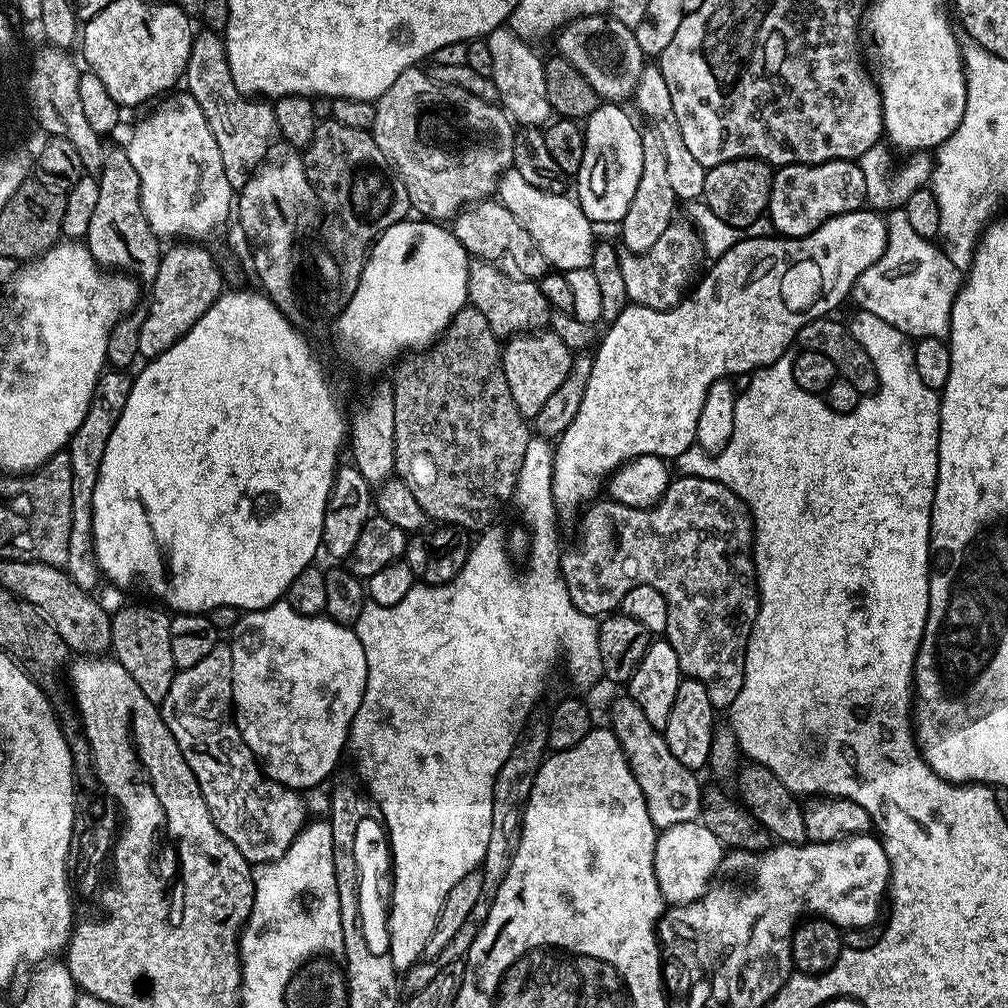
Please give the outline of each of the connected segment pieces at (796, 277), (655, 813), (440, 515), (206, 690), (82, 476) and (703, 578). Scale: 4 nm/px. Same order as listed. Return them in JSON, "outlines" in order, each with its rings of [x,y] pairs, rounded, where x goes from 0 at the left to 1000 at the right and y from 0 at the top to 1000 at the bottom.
{"outlines":[[[[854,208],[852,210],[837,210],[833,214],[824,214],[815,224],[812,224],[802,234],[783,236],[773,232],[746,232],[743,238],[734,238],[727,246],[722,246],[706,262],[702,271],[697,271],[696,277],[686,287],[685,293],[676,298],[665,308],[649,308],[636,302],[624,301],[621,308],[613,315],[607,317],[603,322],[603,330],[598,330],[594,341],[590,344],[587,353],[587,366],[585,367],[585,379],[581,379],[581,395],[577,395],[577,403],[573,403],[573,411],[565,423],[562,423],[560,430],[550,440],[550,474],[548,475],[548,493],[553,505],[557,509],[567,508],[570,504],[578,505],[584,498],[590,497],[596,491],[601,477],[612,464],[622,460],[624,456],[634,452],[663,452],[678,453],[679,447],[690,440],[690,428],[692,427],[692,413],[696,411],[696,399],[700,399],[700,387],[708,383],[708,379],[719,375],[731,375],[739,369],[745,371],[752,365],[759,365],[761,361],[767,361],[773,353],[783,348],[786,337],[793,334],[795,327],[804,319],[818,316],[833,301],[844,295],[845,286],[851,280],[851,276],[879,248],[881,239],[881,219],[872,209]]],[[[616,688],[607,698],[605,721],[613,732],[625,764],[637,784],[637,792],[641,792],[641,804],[645,804],[645,812],[652,823],[673,819],[673,815],[693,813],[696,805],[696,781],[690,775],[691,767],[677,760],[677,756],[673,756],[673,752],[665,748],[665,740],[661,740],[658,725],[645,720],[641,708],[633,704],[633,696],[629,696],[622,688]]],[[[467,304],[460,305],[459,308],[449,315],[446,319],[446,323],[441,327],[440,332],[429,342],[428,345],[418,348],[416,351],[405,351],[400,354],[392,362],[391,368],[393,368],[393,377],[388,378],[389,382],[389,394],[391,395],[391,435],[393,436],[393,468],[406,480],[409,484],[412,496],[415,498],[415,502],[419,502],[419,506],[425,511],[426,517],[436,518],[440,522],[455,522],[460,526],[469,526],[468,524],[480,524],[476,526],[484,526],[488,519],[496,512],[496,507],[503,502],[504,496],[506,497],[512,490],[512,479],[516,473],[516,467],[518,466],[518,454],[522,454],[522,442],[526,436],[526,421],[520,412],[514,407],[514,403],[510,403],[510,395],[506,392],[506,383],[502,383],[502,371],[498,367],[498,355],[496,354],[498,348],[497,334],[490,331],[490,327],[486,327],[486,323],[482,319],[482,315],[478,315],[478,312]]],[[[216,637],[200,657],[188,663],[176,666],[169,677],[169,685],[165,692],[158,695],[159,709],[163,711],[165,720],[177,736],[177,744],[181,744],[181,752],[188,760],[196,780],[200,784],[200,792],[210,809],[210,814],[216,823],[251,858],[268,856],[269,853],[280,851],[286,838],[293,832],[297,823],[302,821],[301,789],[295,783],[285,782],[262,769],[255,753],[244,740],[240,728],[234,723],[232,703],[230,700],[230,641],[226,637]]],[[[107,367],[95,380],[91,398],[87,404],[81,423],[71,433],[65,447],[69,450],[69,466],[71,467],[71,509],[69,510],[69,550],[65,566],[67,572],[78,583],[91,585],[95,578],[100,578],[101,568],[95,557],[93,546],[93,530],[91,515],[93,514],[93,482],[97,482],[97,470],[101,462],[101,450],[105,446],[105,438],[109,431],[113,431],[113,423],[117,423],[117,415],[121,415],[121,407],[125,407],[125,395],[129,395],[132,374],[123,367]]],[[[675,470],[672,476],[670,473],[664,479],[661,490],[648,504],[626,504],[599,494],[588,499],[579,510],[575,537],[571,544],[561,547],[556,553],[556,566],[562,585],[565,585],[565,597],[569,597],[577,609],[598,613],[614,604],[617,593],[621,593],[629,581],[649,581],[649,585],[661,593],[661,634],[669,641],[669,649],[673,649],[676,668],[700,681],[707,702],[725,703],[728,692],[732,692],[732,685],[736,685],[742,634],[754,604],[746,510],[736,494],[714,476]]]]}

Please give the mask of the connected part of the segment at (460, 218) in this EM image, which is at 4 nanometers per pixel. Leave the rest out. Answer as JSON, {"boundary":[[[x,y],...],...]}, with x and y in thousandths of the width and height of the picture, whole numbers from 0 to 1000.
{"boundary":[[[481,196],[459,208],[452,210],[446,225],[448,231],[458,240],[458,244],[463,248],[465,255],[475,256],[494,263],[501,270],[522,277],[535,279],[541,270],[545,269],[544,258],[534,248],[530,236],[522,232],[522,224],[502,208],[502,204],[497,202],[495,197]]]}

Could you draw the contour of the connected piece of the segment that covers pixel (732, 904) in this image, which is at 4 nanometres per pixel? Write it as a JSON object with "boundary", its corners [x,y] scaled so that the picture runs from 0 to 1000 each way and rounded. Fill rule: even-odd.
{"boundary":[[[868,828],[843,829],[836,833],[824,833],[822,837],[776,837],[763,839],[753,845],[735,845],[726,843],[715,854],[712,868],[702,878],[698,890],[689,893],[688,897],[676,897],[667,899],[661,905],[661,917],[663,922],[658,922],[657,929],[663,932],[663,940],[668,945],[675,945],[676,922],[688,925],[691,921],[698,921],[702,929],[698,933],[710,933],[710,940],[714,940],[714,960],[716,954],[722,950],[720,946],[720,935],[724,931],[744,931],[744,921],[754,921],[756,925],[760,921],[768,921],[768,925],[789,925],[792,914],[799,908],[798,900],[802,900],[806,907],[813,907],[820,911],[834,922],[864,921],[870,916],[873,909],[873,896],[878,896],[883,885],[885,864],[883,855],[879,851],[877,838]]]}

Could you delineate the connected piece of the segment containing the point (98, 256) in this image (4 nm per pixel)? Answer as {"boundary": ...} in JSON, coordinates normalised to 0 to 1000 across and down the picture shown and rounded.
{"boundary":[[[126,146],[111,147],[108,151],[106,148],[102,152],[96,183],[98,197],[90,213],[85,245],[100,267],[116,266],[116,271],[126,272],[139,280],[150,280],[157,272],[161,238],[149,228],[149,220],[145,220],[139,178],[129,161]]]}

